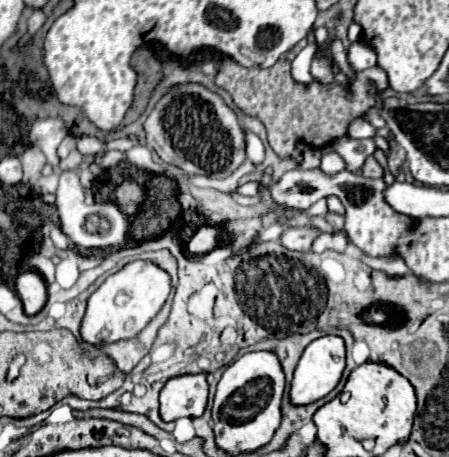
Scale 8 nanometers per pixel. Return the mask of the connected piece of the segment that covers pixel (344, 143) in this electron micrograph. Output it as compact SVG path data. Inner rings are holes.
M340 136L340 140L332 142L334 152L344 160L346 170L350 172L360 172L366 158L374 156L376 152L376 144L374 140L354 140L350 136Z

